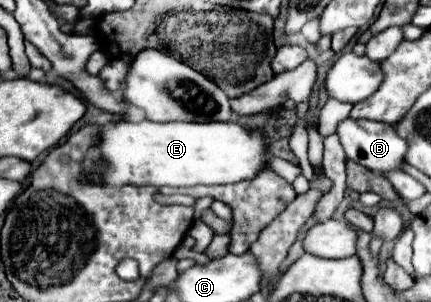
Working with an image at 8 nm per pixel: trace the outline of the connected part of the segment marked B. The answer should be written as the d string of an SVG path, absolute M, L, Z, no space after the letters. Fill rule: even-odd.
M344 119L338 123L336 127L336 135L346 151L346 157L350 161L356 161L364 167L368 167L374 173L386 173L386 171L394 171L400 169L400 165L404 163L404 153L408 149L408 143L404 139L400 139L394 131L392 125L388 123L380 123L380 121L368 121L368 119Z

